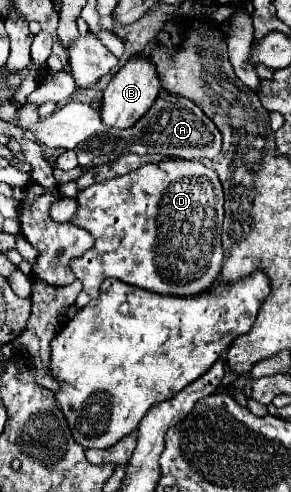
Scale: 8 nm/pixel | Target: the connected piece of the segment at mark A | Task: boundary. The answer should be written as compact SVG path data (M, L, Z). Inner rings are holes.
M161 92L161 96L155 100L155 104L149 108L149 112L137 120L131 128L117 130L105 126L101 120L99 108L93 108L91 104L81 102L81 106L75 106L75 118L73 124L41 124L37 118L37 108L25 104L17 112L19 126L23 130L31 130L39 142L43 142L47 148L57 150L73 150L81 166L87 166L93 162L93 158L109 156L109 154L143 154L143 156L177 156L177 158L203 158L213 160L221 152L223 136L219 128L205 116L205 112L189 98L173 96L169 92Z

